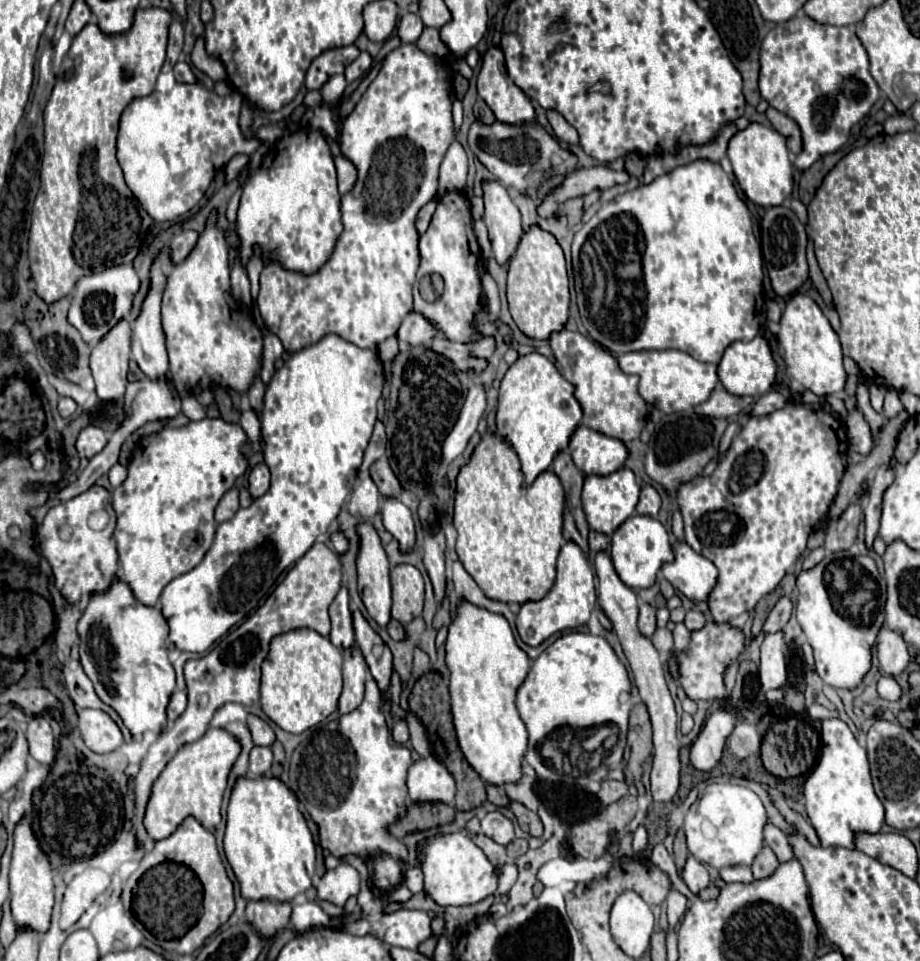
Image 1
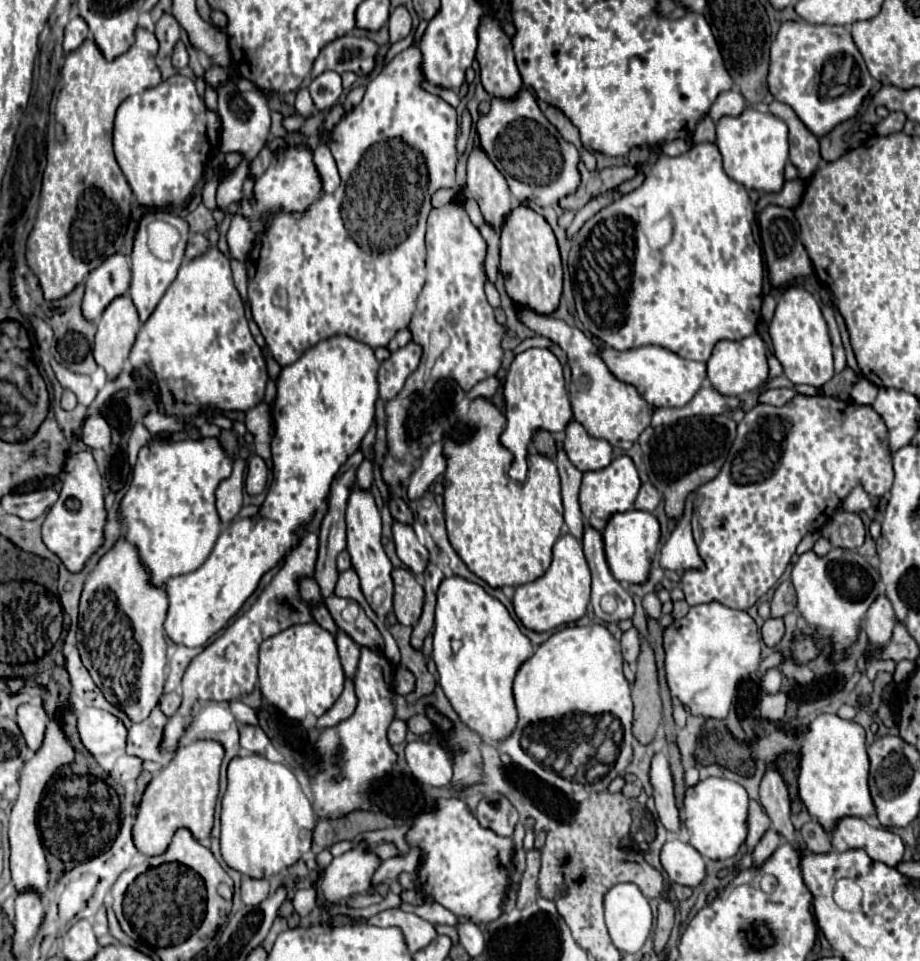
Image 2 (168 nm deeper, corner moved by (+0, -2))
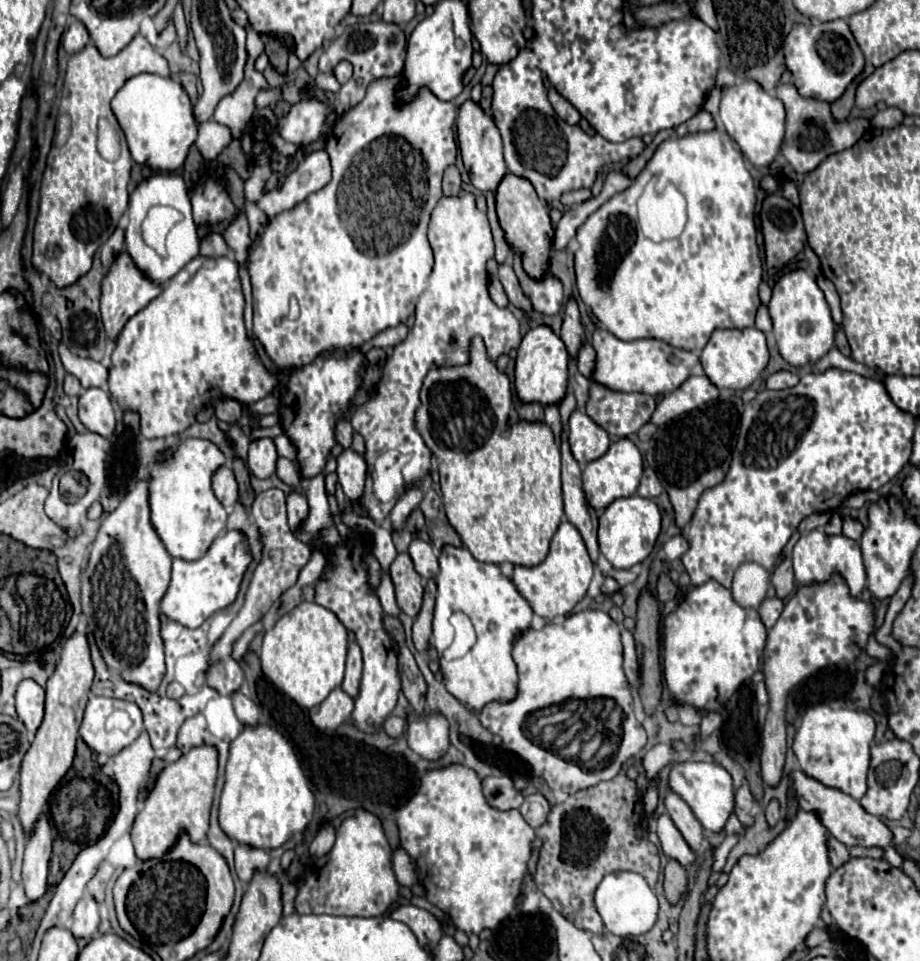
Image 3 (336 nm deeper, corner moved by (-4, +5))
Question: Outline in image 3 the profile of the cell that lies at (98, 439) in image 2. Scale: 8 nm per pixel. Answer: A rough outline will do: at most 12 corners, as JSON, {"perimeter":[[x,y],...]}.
{"perimeter":[[102,389],[80,393],[80,421],[110,437],[116,415]]}

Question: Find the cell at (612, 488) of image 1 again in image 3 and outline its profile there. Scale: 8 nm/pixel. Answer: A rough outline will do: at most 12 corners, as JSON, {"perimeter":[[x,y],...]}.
{"perimeter":[[630,439],[582,471],[588,505],[636,495],[642,455]]}

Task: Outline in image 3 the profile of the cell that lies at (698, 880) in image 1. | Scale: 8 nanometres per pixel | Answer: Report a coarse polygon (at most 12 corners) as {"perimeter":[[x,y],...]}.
{"perimeter":[[668,815],[658,819],[664,855],[688,869],[696,853]]}

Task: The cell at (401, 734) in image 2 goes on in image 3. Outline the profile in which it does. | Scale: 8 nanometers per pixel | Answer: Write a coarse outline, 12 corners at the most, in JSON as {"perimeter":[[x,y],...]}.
{"perimeter":[[388,717],[384,731],[390,737],[400,737],[406,721],[400,717]]}

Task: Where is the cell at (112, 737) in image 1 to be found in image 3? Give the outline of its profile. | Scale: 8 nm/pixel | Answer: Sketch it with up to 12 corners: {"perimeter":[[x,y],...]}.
{"perimeter":[[90,697],[80,737],[118,753],[142,731],[136,703]]}

